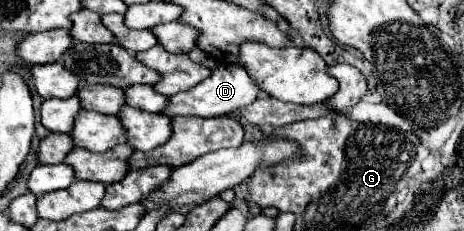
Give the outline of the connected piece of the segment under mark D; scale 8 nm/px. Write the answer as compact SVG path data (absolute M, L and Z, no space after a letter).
M221 64L217 66L209 78L205 78L201 84L195 88L171 96L169 106L165 108L163 114L167 116L199 116L199 118L213 118L213 116L223 116L223 114L233 114L241 106L253 104L261 94L261 88L249 78L247 70L237 64Z

